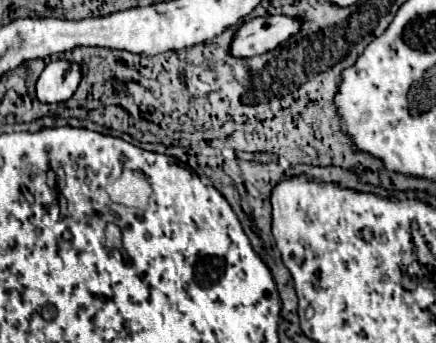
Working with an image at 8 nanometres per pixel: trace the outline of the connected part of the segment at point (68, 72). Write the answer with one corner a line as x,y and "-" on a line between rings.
52,60
36,82
36,96
40,102
64,102
68,100
82,80
80,64
68,60

